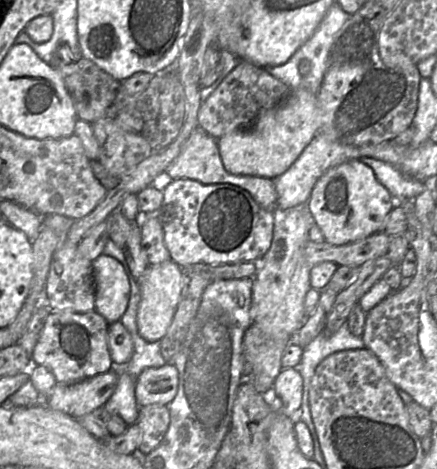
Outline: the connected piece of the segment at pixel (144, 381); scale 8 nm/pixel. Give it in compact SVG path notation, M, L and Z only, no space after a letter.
M172 363L145 368L135 379L135 397L139 407L168 405L176 396L179 375Z

